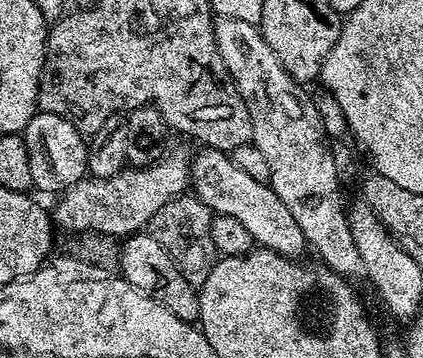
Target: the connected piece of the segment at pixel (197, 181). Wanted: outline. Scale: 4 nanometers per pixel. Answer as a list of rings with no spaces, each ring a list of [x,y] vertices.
[[[202,149],[199,152],[192,159],[192,191],[209,211],[242,222],[259,248],[291,257],[301,256],[301,251],[307,250],[308,244],[300,225],[296,225],[296,217],[288,213],[284,201],[276,197],[269,183],[261,183],[249,173],[243,173],[225,151]]]

